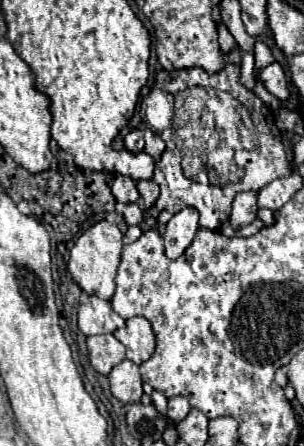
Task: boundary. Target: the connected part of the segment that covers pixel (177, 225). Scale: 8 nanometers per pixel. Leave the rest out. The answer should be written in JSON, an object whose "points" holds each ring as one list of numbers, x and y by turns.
{"points":[[184,207,178,211,168,223,166,223,166,233,164,233,164,245,166,245,166,255,168,259,178,259,186,247,192,243,196,231,198,231,198,211]]}

